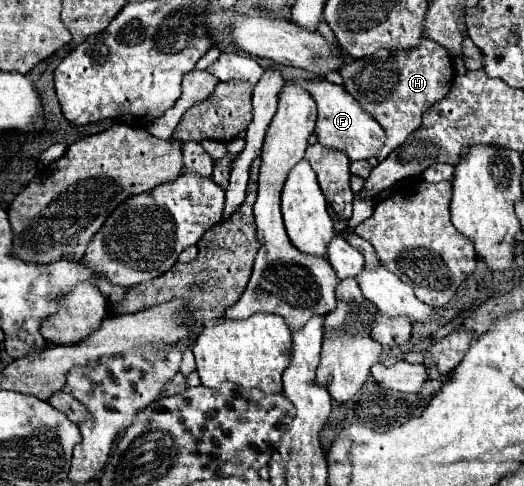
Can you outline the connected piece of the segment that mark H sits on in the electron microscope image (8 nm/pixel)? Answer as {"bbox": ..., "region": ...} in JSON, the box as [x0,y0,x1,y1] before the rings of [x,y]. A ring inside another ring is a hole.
{"bbox":[341,39,453,161],"region":[[[425,39],[411,51],[381,49],[373,57],[355,59],[341,69],[341,77],[345,79],[345,89],[385,129],[387,141],[377,155],[377,159],[383,161],[419,127],[423,113],[449,93],[453,83],[453,63],[441,45]]]}

